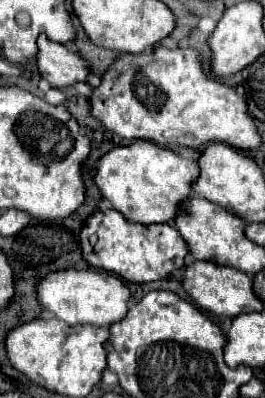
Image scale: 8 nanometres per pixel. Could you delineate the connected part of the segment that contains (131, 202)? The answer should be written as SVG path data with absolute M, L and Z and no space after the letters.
M138 139L132 145L118 145L98 159L94 183L102 197L120 211L130 223L168 223L176 217L176 205L188 199L190 181L198 177L196 161L184 159L178 153Z

